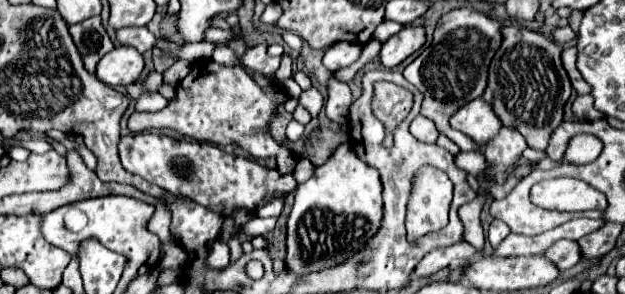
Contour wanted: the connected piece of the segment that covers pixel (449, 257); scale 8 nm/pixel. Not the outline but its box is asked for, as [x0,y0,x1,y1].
[415,242,475,278]

